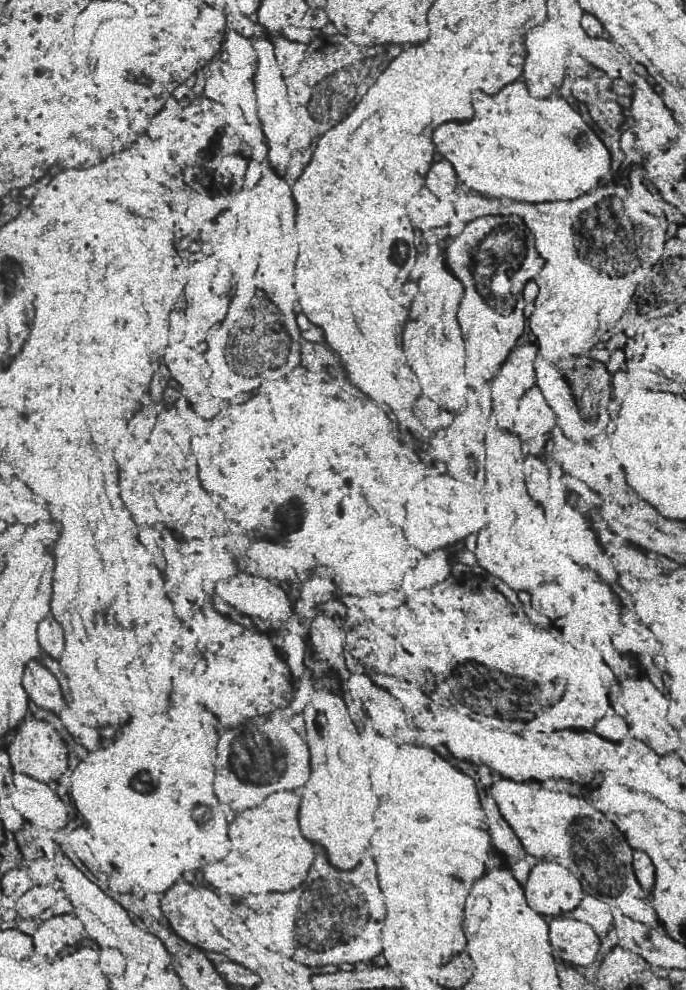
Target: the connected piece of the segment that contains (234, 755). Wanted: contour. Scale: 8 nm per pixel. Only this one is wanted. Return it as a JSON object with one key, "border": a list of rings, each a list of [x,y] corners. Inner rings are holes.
{"border":[[[243,722],[241,726],[225,728],[213,750],[213,764],[217,768],[215,794],[235,812],[259,806],[273,792],[299,790],[311,780],[309,752],[303,740],[289,728],[267,728],[267,724],[259,726],[257,722]]]}

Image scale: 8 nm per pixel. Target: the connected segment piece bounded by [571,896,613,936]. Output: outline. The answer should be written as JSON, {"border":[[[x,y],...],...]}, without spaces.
{"border":[[[587,896],[587,898],[571,912],[571,916],[577,918],[577,920],[583,920],[583,922],[587,922],[587,924],[591,924],[593,930],[595,930],[599,936],[607,934],[607,932],[613,928],[613,916],[611,916],[609,906],[607,906],[603,900],[595,898],[595,896]]]}

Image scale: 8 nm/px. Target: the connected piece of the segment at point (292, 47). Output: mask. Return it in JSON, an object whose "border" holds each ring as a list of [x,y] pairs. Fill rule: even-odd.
{"border":[[[279,36],[275,40],[275,58],[279,62],[279,68],[281,68],[283,76],[293,76],[299,70],[301,62],[305,58],[305,50],[307,50],[305,44],[291,42],[283,36]]]}

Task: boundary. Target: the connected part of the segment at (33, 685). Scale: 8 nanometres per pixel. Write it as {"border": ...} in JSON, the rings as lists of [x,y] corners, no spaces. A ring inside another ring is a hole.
{"border":[[[29,660],[23,672],[23,688],[29,692],[29,698],[39,708],[49,708],[59,712],[61,708],[61,686],[55,674],[41,662]]]}

